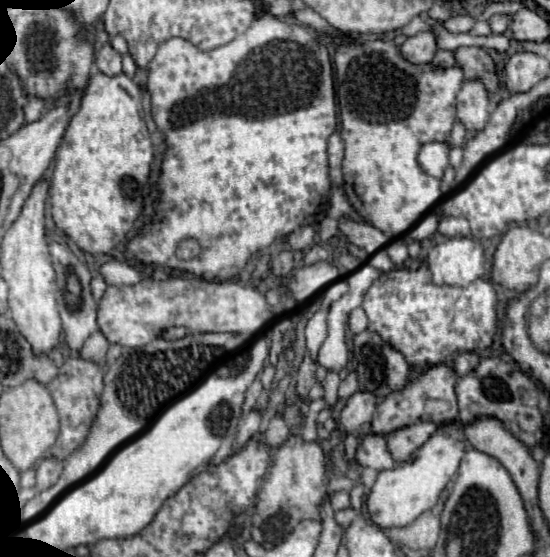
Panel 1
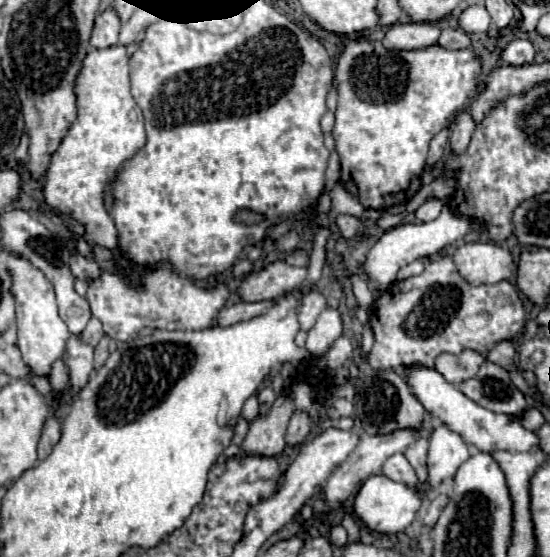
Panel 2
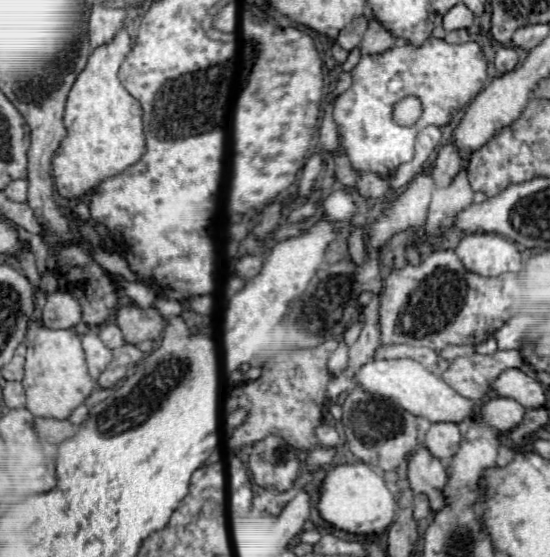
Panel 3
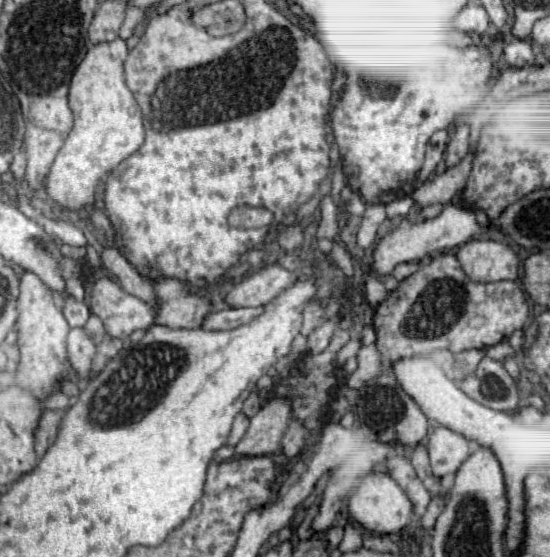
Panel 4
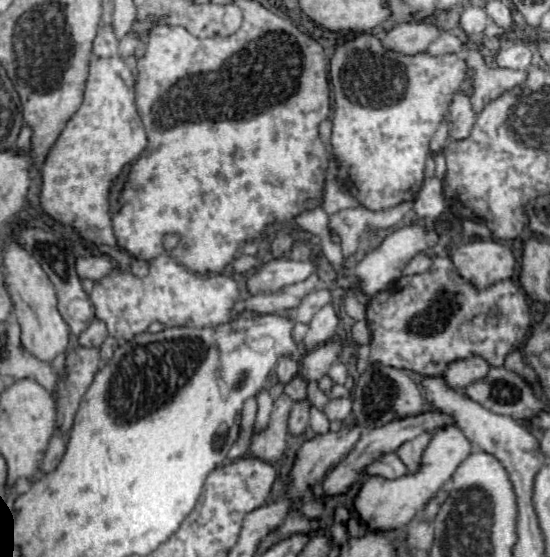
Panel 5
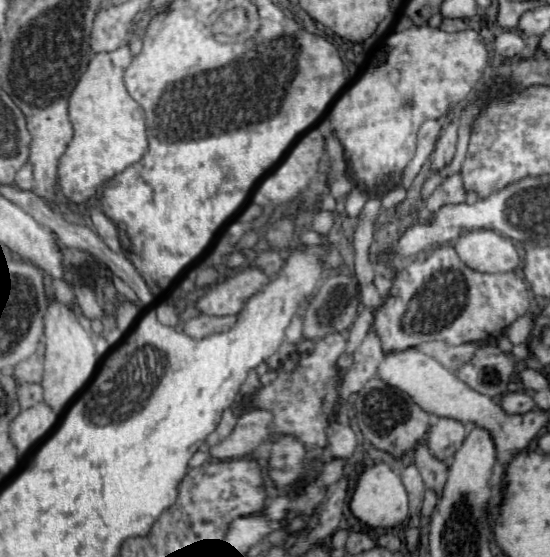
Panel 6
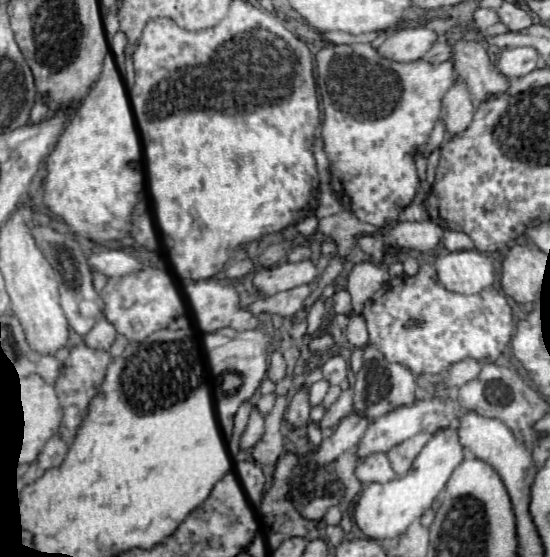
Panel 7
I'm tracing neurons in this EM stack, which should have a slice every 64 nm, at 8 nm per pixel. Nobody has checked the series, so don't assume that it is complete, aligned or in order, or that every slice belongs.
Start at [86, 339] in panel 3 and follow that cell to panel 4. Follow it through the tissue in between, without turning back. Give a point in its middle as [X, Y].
[81, 351]

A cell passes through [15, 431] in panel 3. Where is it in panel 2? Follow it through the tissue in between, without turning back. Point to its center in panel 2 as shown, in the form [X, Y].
[18, 413]

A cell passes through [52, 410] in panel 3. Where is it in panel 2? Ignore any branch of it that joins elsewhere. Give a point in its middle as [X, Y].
[42, 335]

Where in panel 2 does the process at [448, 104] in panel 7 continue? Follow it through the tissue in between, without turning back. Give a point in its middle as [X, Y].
[464, 129]

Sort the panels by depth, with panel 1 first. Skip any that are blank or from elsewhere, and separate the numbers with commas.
1, 7, 5, 2, 4, 6, 3

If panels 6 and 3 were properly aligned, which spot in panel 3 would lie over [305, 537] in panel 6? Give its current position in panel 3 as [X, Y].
[280, 529]

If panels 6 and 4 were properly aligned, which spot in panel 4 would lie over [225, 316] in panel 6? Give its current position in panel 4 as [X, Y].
[240, 313]

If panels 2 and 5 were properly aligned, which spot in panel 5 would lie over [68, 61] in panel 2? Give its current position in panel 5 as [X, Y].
[69, 65]

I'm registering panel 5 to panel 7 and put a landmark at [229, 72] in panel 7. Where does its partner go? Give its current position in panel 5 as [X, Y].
[243, 79]

